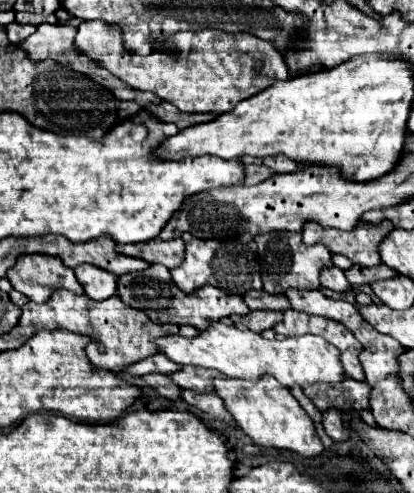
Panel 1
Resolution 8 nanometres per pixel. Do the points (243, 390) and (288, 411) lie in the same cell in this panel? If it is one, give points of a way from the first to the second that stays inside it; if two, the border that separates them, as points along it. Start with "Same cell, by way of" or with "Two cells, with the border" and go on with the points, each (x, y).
Same cell, by way of (266, 401)

